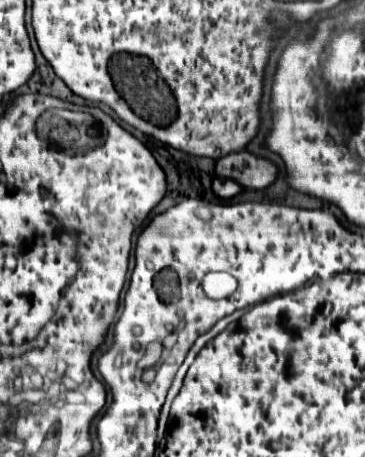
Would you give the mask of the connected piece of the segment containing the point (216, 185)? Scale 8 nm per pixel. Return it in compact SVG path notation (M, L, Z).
M216 177L216 179L214 179L212 189L214 189L214 193L216 193L218 197L222 197L222 199L232 199L232 197L236 197L238 193L244 191L244 187L238 185L236 181L232 181L232 179L222 179L222 177Z

